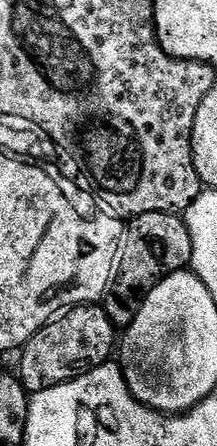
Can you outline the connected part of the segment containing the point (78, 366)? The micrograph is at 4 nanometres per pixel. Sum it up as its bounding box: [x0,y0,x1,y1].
[17,306,117,393]

